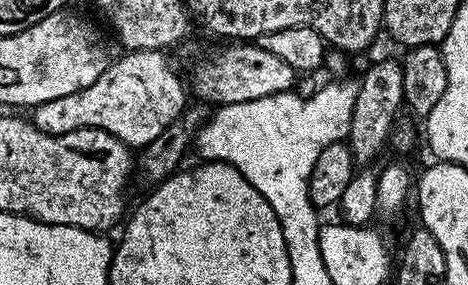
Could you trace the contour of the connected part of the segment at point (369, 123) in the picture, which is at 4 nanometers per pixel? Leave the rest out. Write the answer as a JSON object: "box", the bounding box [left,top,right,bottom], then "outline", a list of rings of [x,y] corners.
{"box":[348,58,404,165],"outline":[[[397,58],[382,59],[379,61],[379,63],[372,64],[371,67],[368,68],[367,71],[363,73],[362,79],[359,78],[357,80],[357,84],[358,84],[358,92],[356,93],[356,105],[352,109],[352,121],[350,122],[350,134],[348,136],[348,146],[349,146],[350,152],[352,152],[354,155],[355,164],[365,165],[365,164],[373,162],[374,160],[377,160],[379,156],[382,155],[380,154],[382,150],[384,151],[387,150],[390,128],[393,126],[397,116],[403,110],[403,107],[404,107],[404,73],[402,72],[402,64],[401,62],[399,62]]]}

